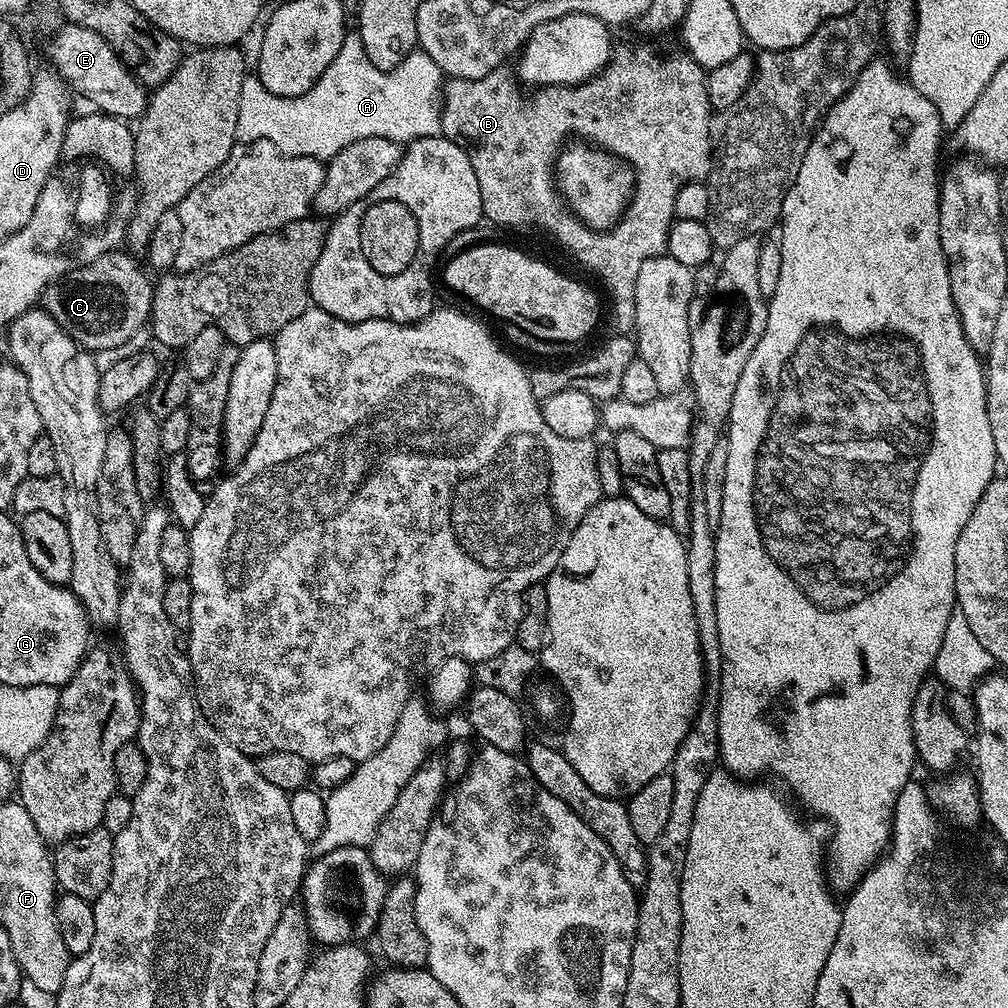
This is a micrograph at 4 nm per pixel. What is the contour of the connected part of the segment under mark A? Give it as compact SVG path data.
M348 34L337 57L326 67L315 86L302 96L304 100L280 97L271 93L256 74L245 75L238 106L237 141L241 144L255 140L274 142L274 146L278 146L285 156L291 156L293 152L312 152L310 158L327 162L338 154L338 150L350 146L350 142L358 142L358 138L390 138L411 142L418 138L441 135L442 73L438 62L434 62L430 54L419 50L412 52L394 70L384 72L368 61L360 35Z

